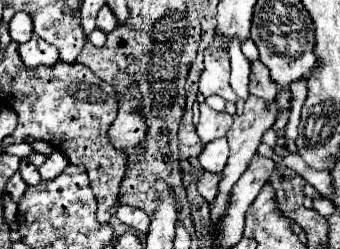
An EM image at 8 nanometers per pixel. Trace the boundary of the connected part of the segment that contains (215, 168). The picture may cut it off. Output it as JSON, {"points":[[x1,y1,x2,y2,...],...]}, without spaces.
{"points":[[219,138,219,140,209,142,209,144,203,148,203,152,199,154,199,162,201,162,203,170,219,174,219,172,225,168,227,156,229,156,227,138]]}

